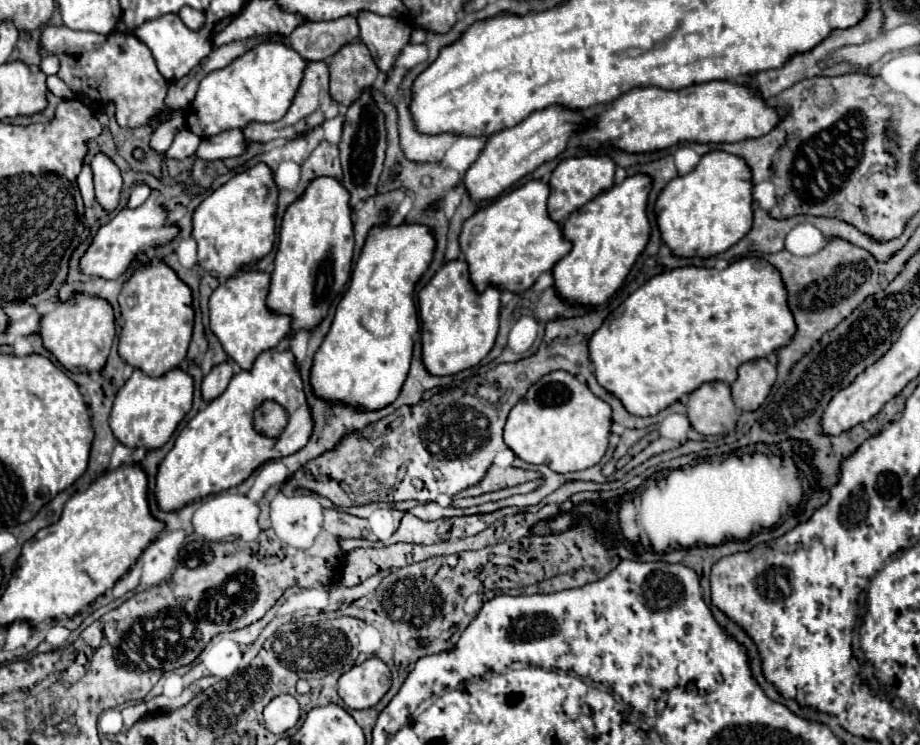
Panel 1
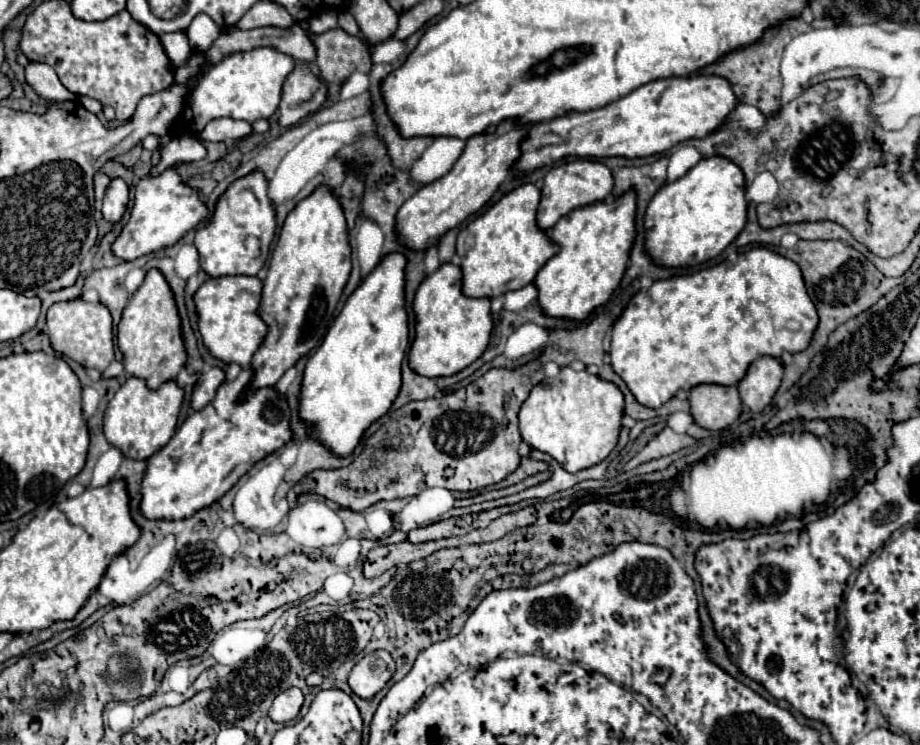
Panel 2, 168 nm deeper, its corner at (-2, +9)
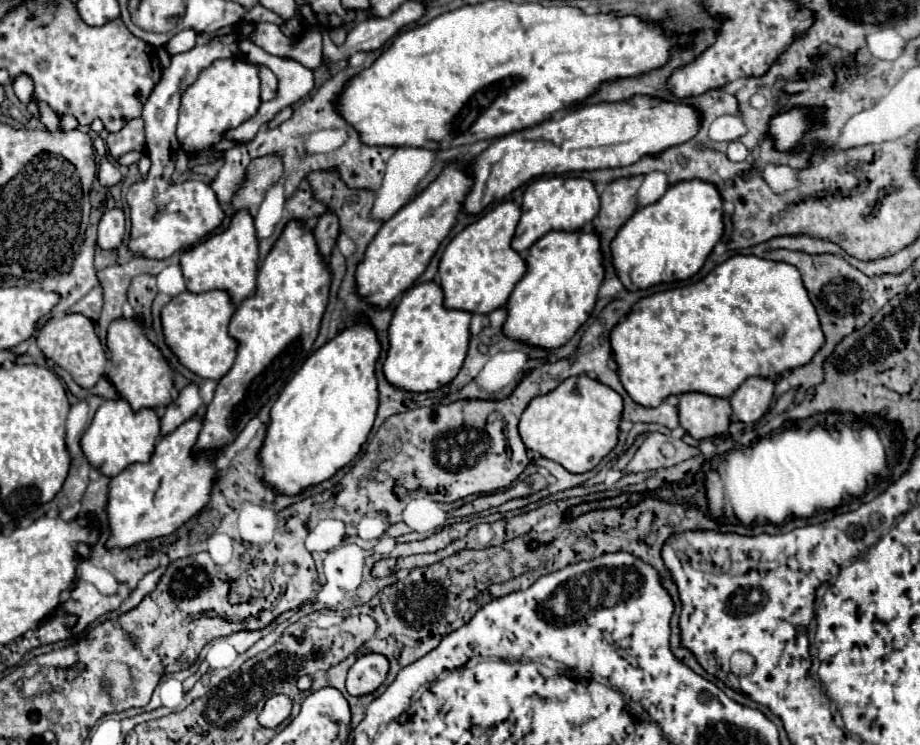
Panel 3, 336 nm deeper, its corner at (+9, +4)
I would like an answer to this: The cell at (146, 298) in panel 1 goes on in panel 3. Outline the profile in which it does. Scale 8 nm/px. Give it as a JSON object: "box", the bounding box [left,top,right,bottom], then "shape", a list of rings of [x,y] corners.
{"box":[107,319,173,411],"shape":[[[129,319],[113,321],[107,335],[107,347],[111,351],[111,363],[113,367],[117,367],[107,371],[107,379],[117,389],[119,397],[133,407],[133,411],[157,409],[161,405],[171,403],[171,387],[173,387],[171,367],[163,359],[161,351],[145,337],[139,321],[129,321]]]}

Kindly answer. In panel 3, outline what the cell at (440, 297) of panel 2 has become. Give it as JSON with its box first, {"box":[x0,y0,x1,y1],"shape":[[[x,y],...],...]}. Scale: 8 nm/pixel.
{"box":[383,283,469,393],"shape":[[[419,283],[407,289],[393,311],[389,325],[389,349],[383,361],[383,373],[389,383],[411,393],[437,391],[451,383],[459,373],[469,347],[469,319],[467,311],[453,311],[443,307],[443,291],[437,283]]]}

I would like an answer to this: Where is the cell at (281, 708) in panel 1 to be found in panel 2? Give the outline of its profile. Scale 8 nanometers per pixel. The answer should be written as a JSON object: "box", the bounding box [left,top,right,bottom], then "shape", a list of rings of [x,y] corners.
{"box":[270,688,302,722],"shape":[[[290,688],[290,690],[284,690],[282,694],[278,694],[270,706],[270,718],[274,722],[290,722],[298,716],[300,708],[302,708],[302,692],[300,688]]]}

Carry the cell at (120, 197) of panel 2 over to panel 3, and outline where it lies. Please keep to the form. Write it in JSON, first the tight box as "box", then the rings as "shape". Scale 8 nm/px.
{"box":[97,209,125,251],"shape":[[[107,209],[99,221],[97,245],[105,251],[115,251],[125,237],[125,215],[121,209]]]}

